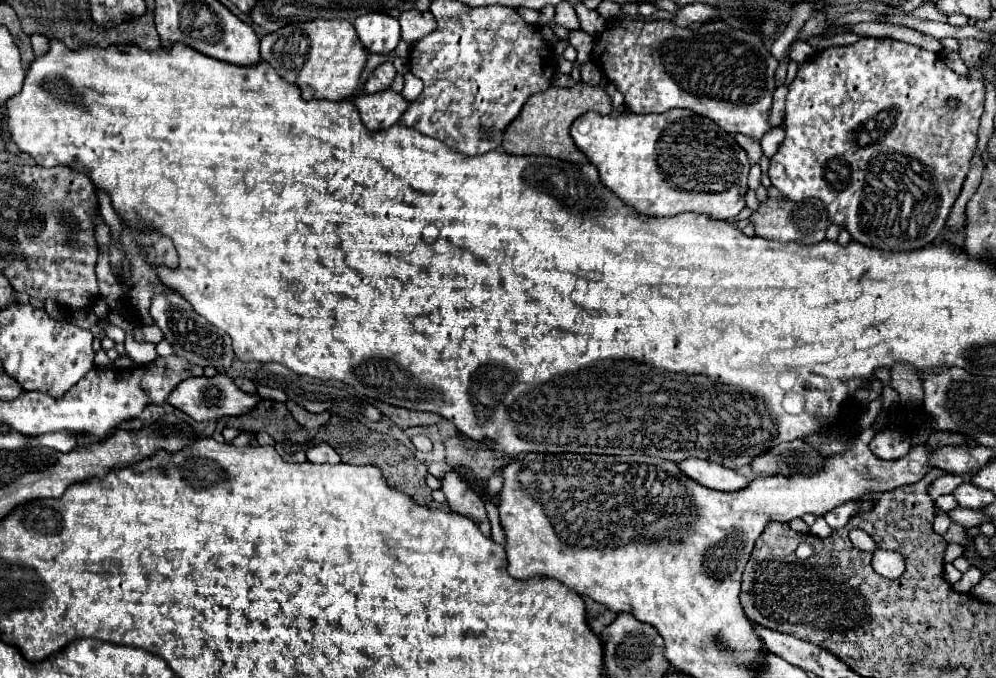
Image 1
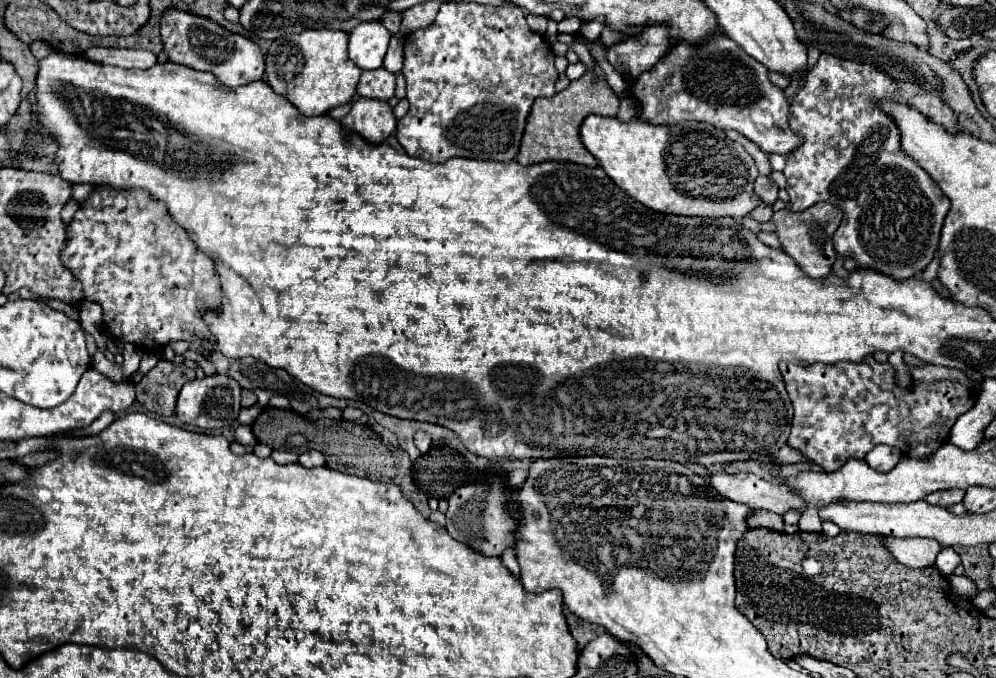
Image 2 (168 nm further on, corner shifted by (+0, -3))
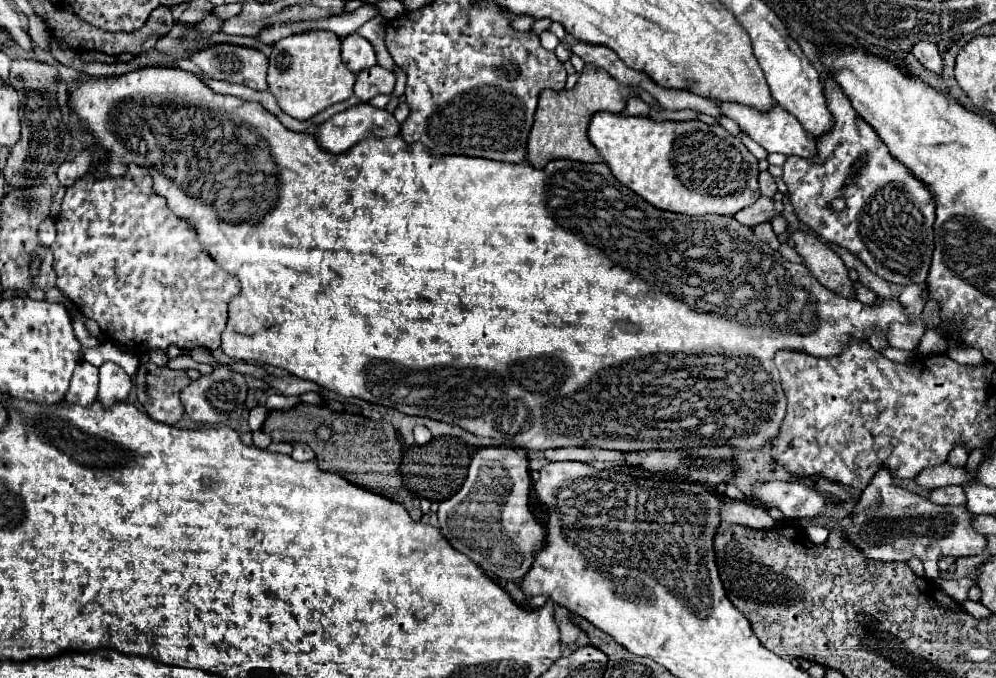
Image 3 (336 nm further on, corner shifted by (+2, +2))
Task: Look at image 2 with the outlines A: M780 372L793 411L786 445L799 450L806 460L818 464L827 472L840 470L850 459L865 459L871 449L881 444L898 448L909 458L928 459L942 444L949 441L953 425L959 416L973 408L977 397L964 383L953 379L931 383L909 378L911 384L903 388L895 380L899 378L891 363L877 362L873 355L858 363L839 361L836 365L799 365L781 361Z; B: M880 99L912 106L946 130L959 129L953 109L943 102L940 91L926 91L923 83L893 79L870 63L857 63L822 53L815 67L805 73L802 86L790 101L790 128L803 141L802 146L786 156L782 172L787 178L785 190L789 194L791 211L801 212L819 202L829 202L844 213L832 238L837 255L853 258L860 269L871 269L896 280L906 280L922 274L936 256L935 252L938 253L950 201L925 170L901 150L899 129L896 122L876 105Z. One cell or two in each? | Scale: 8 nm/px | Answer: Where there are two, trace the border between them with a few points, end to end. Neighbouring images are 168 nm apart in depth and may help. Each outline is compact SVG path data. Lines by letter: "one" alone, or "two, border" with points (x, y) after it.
A: one
B: one

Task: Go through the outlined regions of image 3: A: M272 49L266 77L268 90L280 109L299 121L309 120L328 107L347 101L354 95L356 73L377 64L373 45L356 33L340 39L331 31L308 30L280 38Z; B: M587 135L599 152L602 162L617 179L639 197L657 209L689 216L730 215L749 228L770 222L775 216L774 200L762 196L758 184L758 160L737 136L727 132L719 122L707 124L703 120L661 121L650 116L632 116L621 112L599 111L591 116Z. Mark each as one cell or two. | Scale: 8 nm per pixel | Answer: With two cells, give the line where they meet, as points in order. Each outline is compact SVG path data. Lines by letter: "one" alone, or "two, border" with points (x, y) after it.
A: two, border (342, 39), (340, 57), (344, 64), (355, 73)
B: two, border (761, 196), (747, 206), (733, 215)

